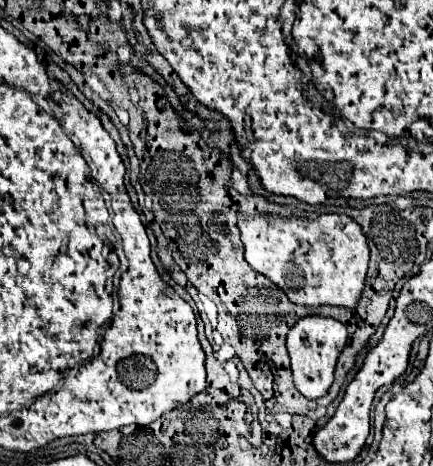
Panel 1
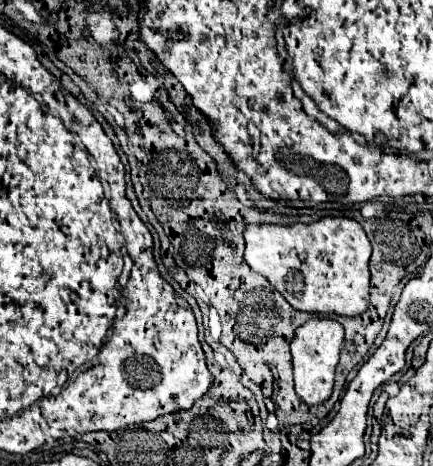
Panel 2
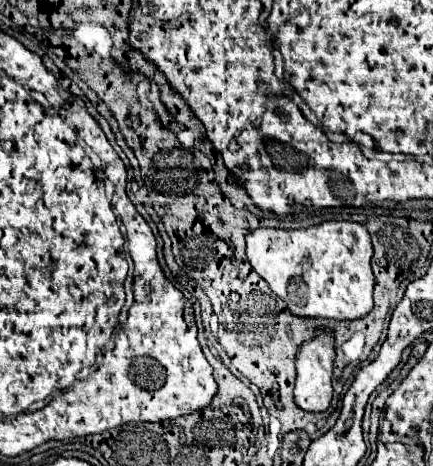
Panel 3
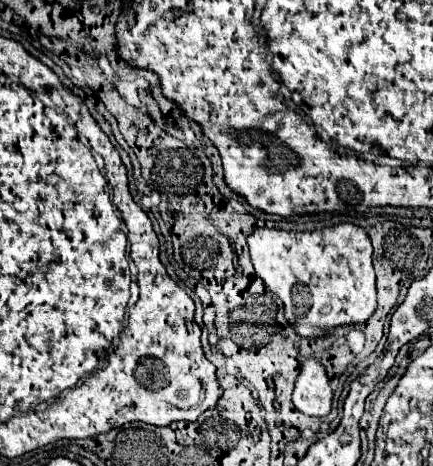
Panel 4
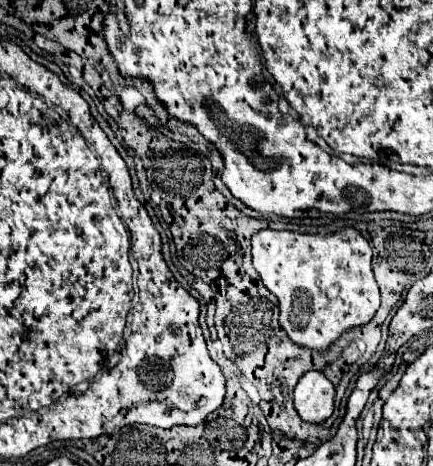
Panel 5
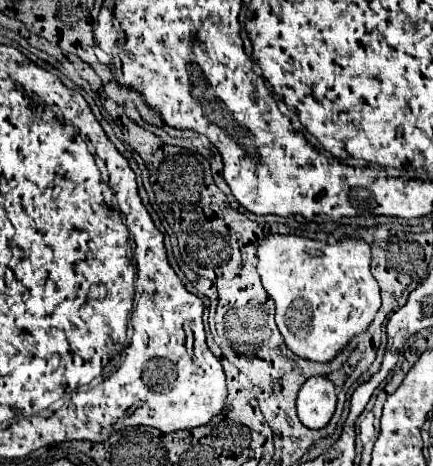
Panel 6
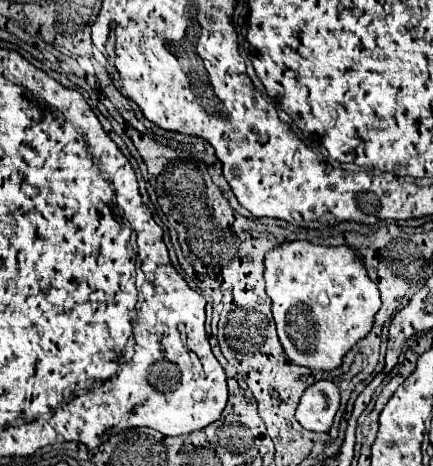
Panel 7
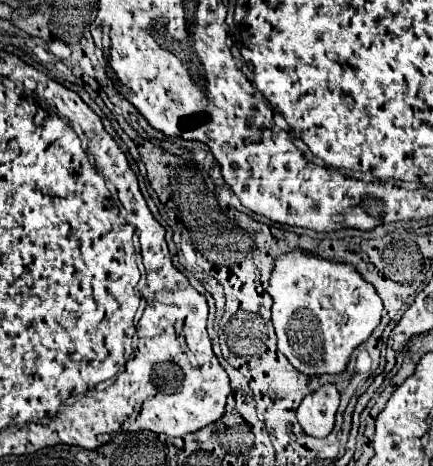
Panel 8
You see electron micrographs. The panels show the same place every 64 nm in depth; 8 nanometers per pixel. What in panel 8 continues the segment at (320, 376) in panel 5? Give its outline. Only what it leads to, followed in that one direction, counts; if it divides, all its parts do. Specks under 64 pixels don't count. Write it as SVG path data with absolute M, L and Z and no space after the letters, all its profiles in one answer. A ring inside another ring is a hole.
M324 384L318 390L304 396L298 406L296 418L306 434L326 438L334 428L334 416L340 404L340 392L334 384Z

